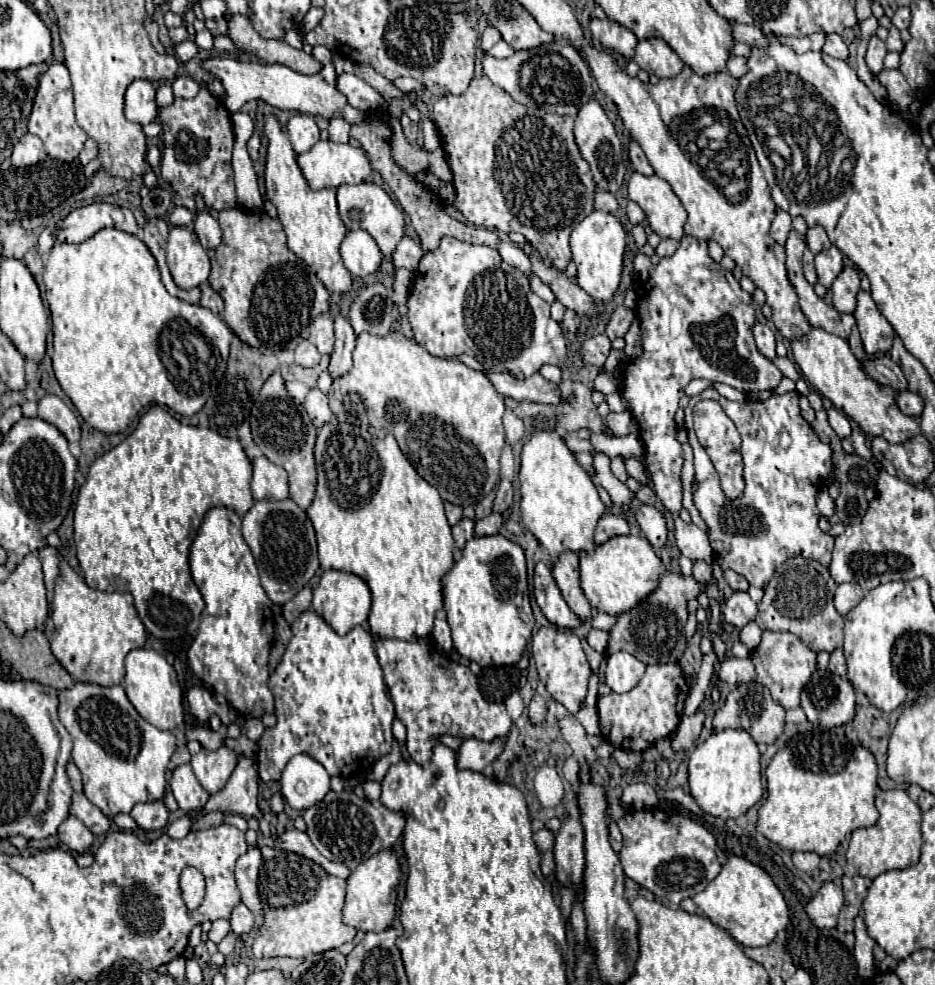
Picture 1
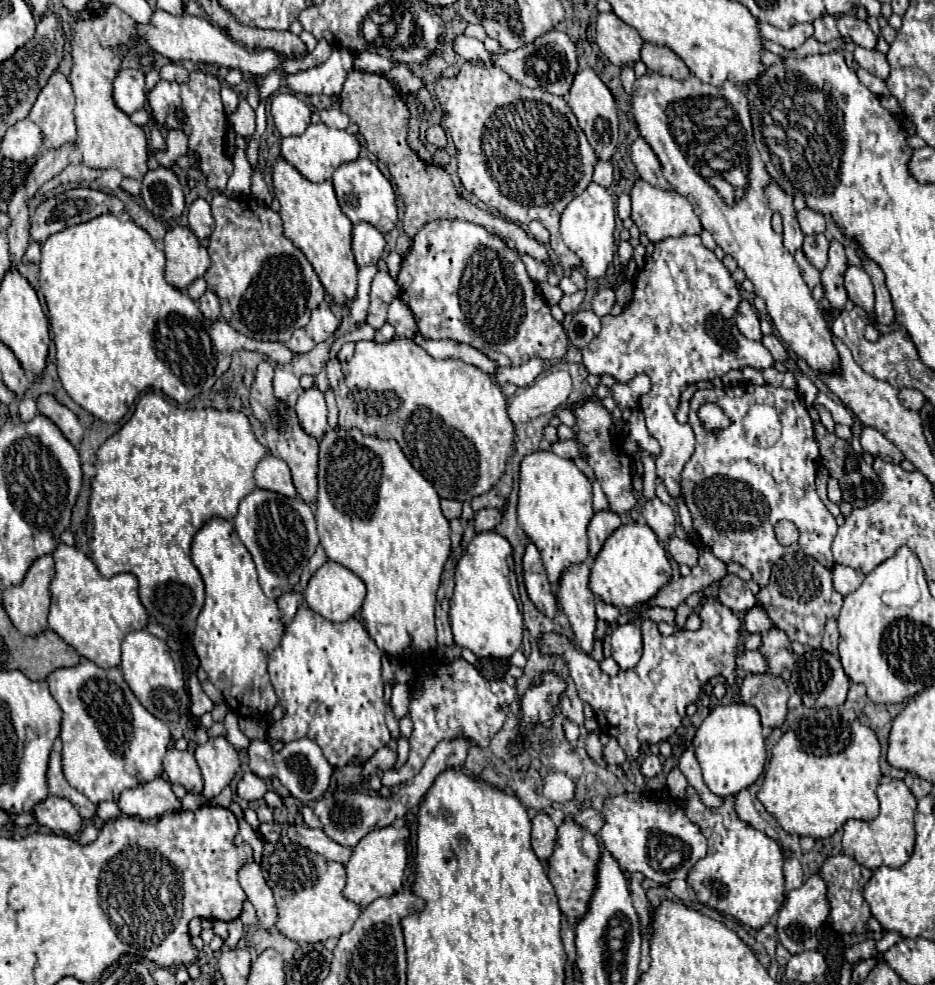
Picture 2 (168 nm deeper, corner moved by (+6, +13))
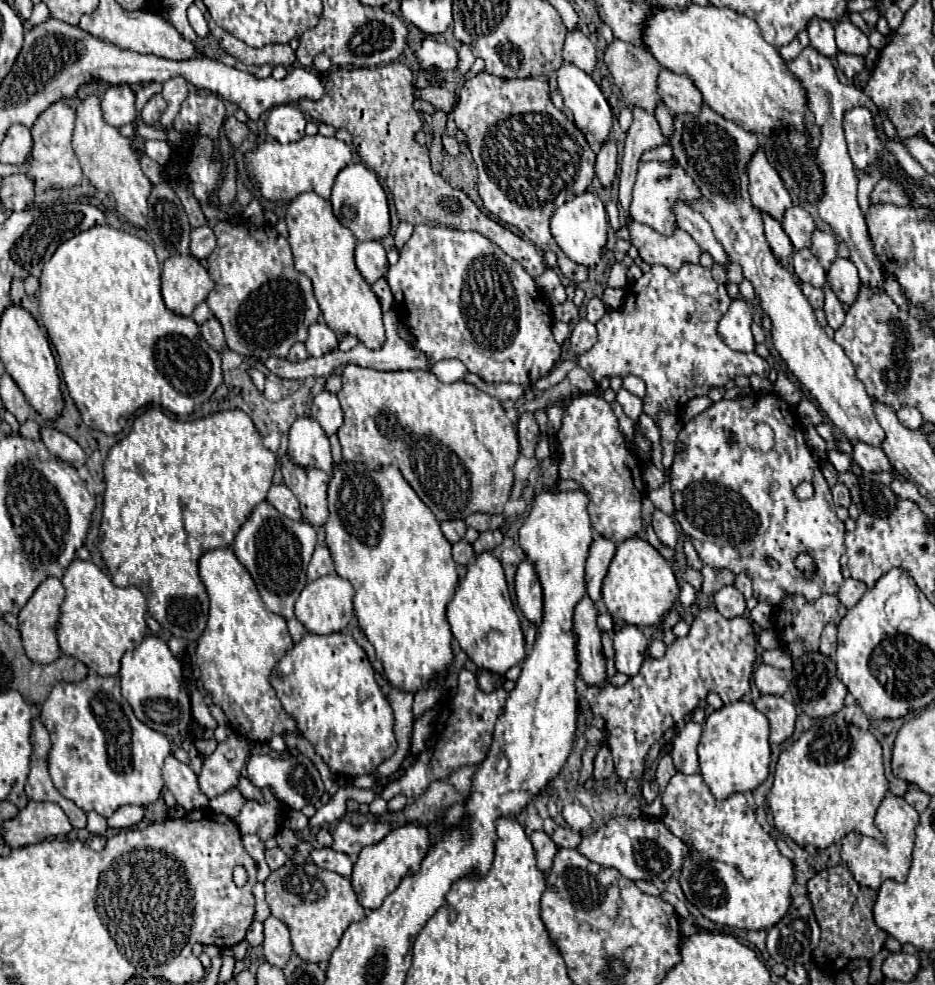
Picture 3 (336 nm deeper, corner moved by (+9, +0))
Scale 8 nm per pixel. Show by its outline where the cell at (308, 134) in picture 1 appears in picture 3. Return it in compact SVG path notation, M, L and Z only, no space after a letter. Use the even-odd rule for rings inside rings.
M277 105L267 119L267 133L279 143L293 143L305 137L305 115L297 105Z

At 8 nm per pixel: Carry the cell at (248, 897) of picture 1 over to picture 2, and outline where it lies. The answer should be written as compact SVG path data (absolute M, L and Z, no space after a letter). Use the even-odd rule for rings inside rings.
M248 862L240 870L240 884L242 884L242 890L246 892L248 900L254 904L254 908L258 912L260 928L272 932L276 928L278 910L276 910L272 890L266 884L266 880L262 876L262 870L260 870L260 866L256 862Z

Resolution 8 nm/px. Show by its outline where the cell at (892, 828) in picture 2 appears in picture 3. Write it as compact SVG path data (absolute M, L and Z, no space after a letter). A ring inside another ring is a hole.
M887 793L875 815L875 825L881 831L881 839L871 839L861 833L849 833L843 837L841 859L847 863L855 881L871 889L879 889L881 883L887 879L905 883L911 867L911 851L913 851L917 823L919 823L919 813L903 797Z

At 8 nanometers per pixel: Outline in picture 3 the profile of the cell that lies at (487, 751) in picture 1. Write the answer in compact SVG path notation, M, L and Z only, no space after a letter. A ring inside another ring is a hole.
M341 819L335 823L331 849L347 853L351 859L355 859L363 847L379 843L391 829L393 825L389 821L367 821L363 825L353 825Z

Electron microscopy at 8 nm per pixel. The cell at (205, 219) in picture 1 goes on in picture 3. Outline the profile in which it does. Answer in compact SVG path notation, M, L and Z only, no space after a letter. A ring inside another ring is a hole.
M201 225L191 231L191 255L193 257L205 259L209 257L213 247L215 247L215 235L209 225Z

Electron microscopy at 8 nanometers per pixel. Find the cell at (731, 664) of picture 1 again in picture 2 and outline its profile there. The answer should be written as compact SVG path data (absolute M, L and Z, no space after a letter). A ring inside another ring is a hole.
M746 650L746 652L738 654L736 664L738 664L740 668L744 668L744 670L752 672L752 674L764 674L764 672L768 672L766 658L764 658L764 654L762 654L762 652L758 652L758 650L756 650L756 652Z

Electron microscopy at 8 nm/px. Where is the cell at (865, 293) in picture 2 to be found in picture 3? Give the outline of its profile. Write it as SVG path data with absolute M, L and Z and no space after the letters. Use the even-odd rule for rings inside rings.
M837 257L827 273L827 281L841 303L853 305L853 301L857 301L857 289L861 289L861 279L849 259Z

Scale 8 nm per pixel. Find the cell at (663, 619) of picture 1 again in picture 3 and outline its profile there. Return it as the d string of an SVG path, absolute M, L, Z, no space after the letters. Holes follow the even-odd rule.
M703 567L701 569L703 573L703 585L701 585L701 593L705 595L713 595L717 593L721 587L723 587L723 579L725 579L725 585L727 583L733 583L735 575L731 571L723 571L723 569L711 569L711 567Z

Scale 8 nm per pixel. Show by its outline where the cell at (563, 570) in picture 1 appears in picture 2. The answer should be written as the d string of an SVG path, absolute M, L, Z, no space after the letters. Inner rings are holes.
M592 560L584 562L584 564L576 564L576 568L568 568L564 572L564 576L560 578L560 590L558 590L558 602L560 608L564 610L564 614L570 620L570 626L574 630L574 636L578 640L578 646L582 652L590 654L594 648L594 632L596 632L596 612L594 612L594 594L588 588L590 582L590 564Z

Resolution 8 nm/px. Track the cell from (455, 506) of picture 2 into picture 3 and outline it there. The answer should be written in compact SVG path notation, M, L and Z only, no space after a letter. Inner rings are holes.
M461 519L441 521L441 531L443 531L443 535L447 537L447 541L451 541L451 543L463 539L463 537L465 537L465 529L467 529L467 525L465 525L465 521L461 521Z

